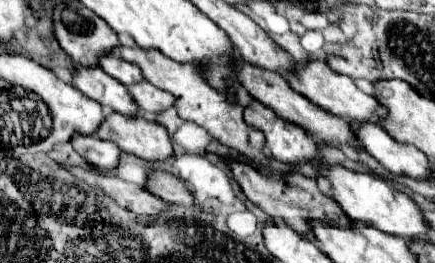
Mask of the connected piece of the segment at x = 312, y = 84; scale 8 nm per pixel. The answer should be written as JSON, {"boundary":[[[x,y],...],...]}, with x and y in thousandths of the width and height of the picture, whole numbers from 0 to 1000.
{"boundary":[[[720,232],[701,255],[687,255],[683,278],[664,285],[664,316],[683,354],[701,354],[710,384],[720,384],[724,399],[733,399],[738,414],[747,414],[770,445],[789,445],[821,468],[853,468],[853,475],[871,475],[890,445],[890,414],[880,414],[880,399],[857,361],[844,361],[830,338],[821,338],[798,285],[766,278],[756,247],[743,232]]]}

